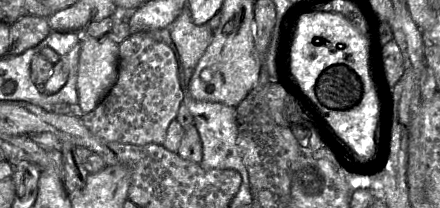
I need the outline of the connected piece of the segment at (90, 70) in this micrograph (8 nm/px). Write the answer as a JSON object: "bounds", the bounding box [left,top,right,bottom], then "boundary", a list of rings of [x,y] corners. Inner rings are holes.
{"bounds":[76,32,119,114],"boundary":[[[77,32],[81,51],[76,87],[78,106],[84,114],[94,110],[116,82],[119,45],[110,39],[96,39]]]}

